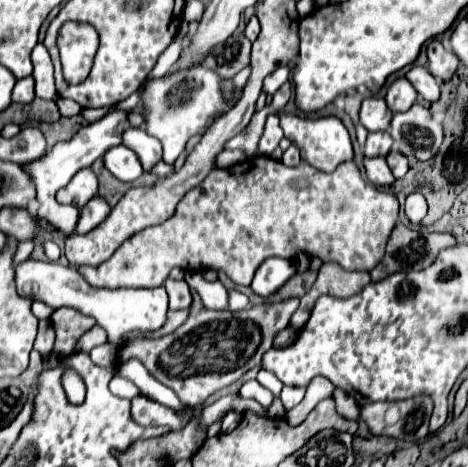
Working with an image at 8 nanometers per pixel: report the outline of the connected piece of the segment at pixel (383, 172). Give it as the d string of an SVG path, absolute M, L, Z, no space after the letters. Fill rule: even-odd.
M363 157L367 179L379 187L395 183L395 177L391 175L391 169L385 161L385 157Z

